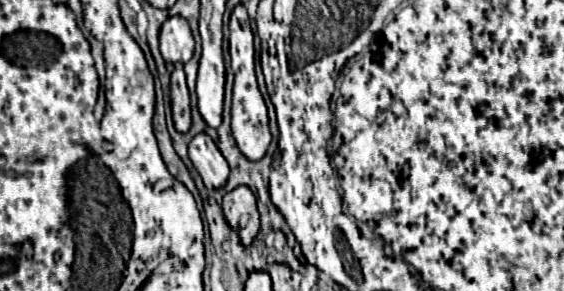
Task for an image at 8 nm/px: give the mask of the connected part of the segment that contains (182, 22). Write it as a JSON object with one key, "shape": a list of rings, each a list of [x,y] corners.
{"shape":[[[169,16],[165,24],[161,26],[159,34],[159,44],[161,44],[161,56],[165,62],[189,62],[193,56],[193,34],[185,18],[179,16]]]}

